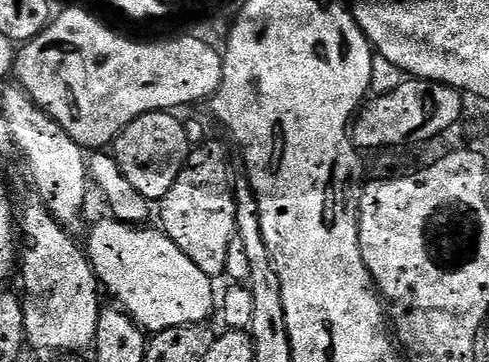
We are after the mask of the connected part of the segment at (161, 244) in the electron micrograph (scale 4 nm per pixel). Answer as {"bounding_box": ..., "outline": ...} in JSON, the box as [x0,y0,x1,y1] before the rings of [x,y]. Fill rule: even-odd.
{"bounding_box":[86,218,214,334],"outline":[[[105,218],[92,228],[92,233],[86,240],[86,251],[91,259],[92,267],[96,269],[97,277],[108,292],[113,296],[115,303],[123,308],[145,333],[155,334],[162,330],[170,330],[187,324],[203,325],[208,315],[213,315],[214,300],[212,304],[213,277],[202,274],[178,246],[164,231],[156,226],[137,226],[123,224],[120,220]]]}

